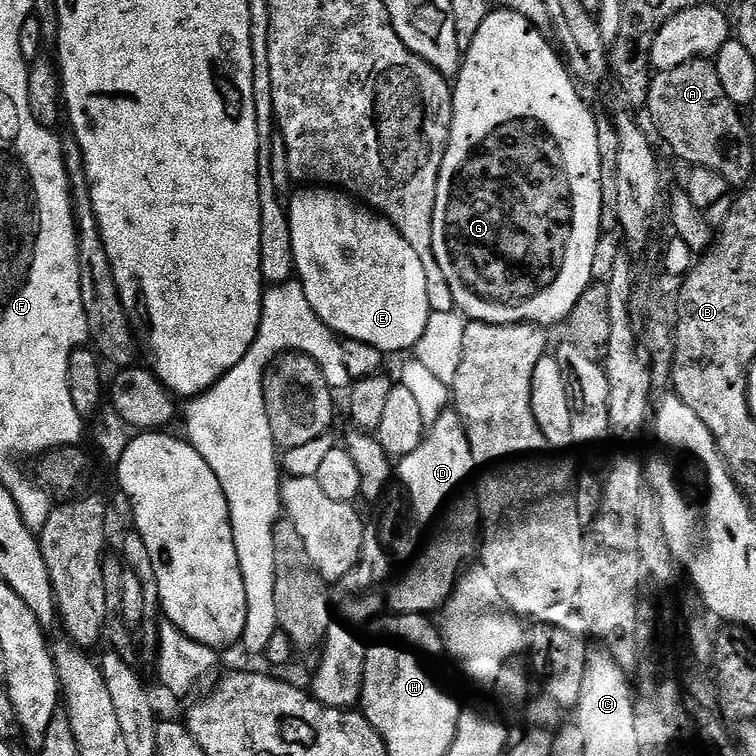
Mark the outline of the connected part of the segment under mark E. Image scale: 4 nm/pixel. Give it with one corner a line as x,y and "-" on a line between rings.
304,186
293,191
287,209
294,242
295,275
306,290
310,306
314,306
314,314
344,340
366,342
385,354
415,349
433,311
422,262
400,231
379,212
331,186

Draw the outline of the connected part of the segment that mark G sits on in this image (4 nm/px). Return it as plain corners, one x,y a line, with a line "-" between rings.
496,8
489,11
486,22
482,22
482,27
478,29
478,34
474,34
474,42
466,49
462,56
460,71
454,80
452,89
452,121
450,122
450,138
446,146
446,154
442,158
442,170
438,174
438,198
434,198
434,258
438,258
438,266
442,266
442,274
446,274
446,282
450,282
450,292
454,294
456,308
469,321
482,324
538,324
541,326
553,326
559,322
567,321
570,310
582,298
582,294
593,283
592,271
596,268
596,251
600,248
600,223
604,220
604,188
606,184
602,178
600,169
600,155
598,154
598,126
596,125
597,113
588,109
586,101
580,97
581,89
574,79
567,63
562,59
561,53
552,49
550,41
544,37
545,33
531,24
522,14
512,12
508,8

